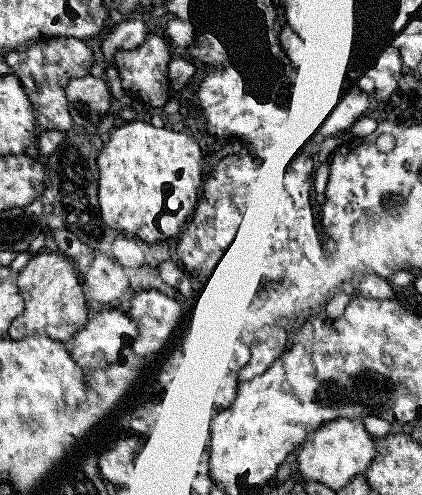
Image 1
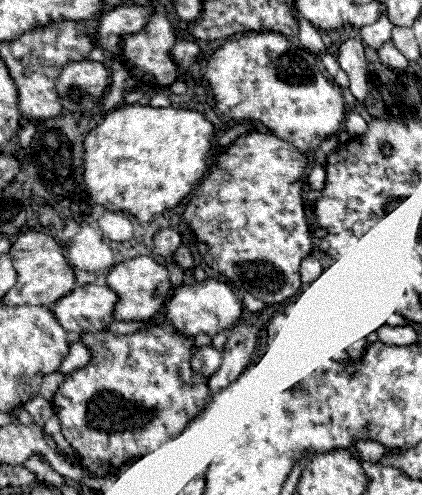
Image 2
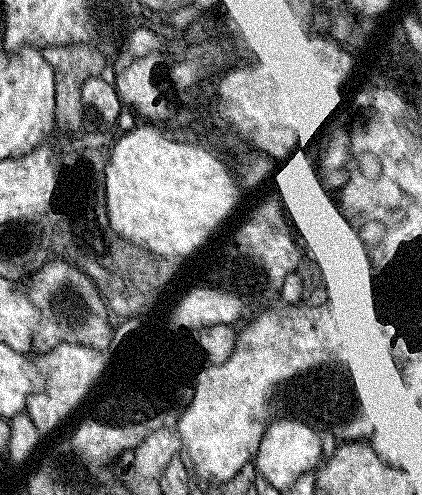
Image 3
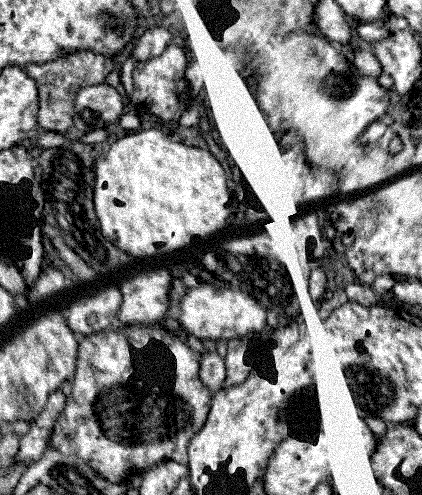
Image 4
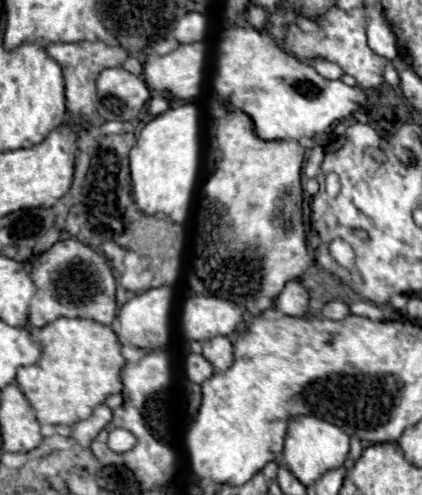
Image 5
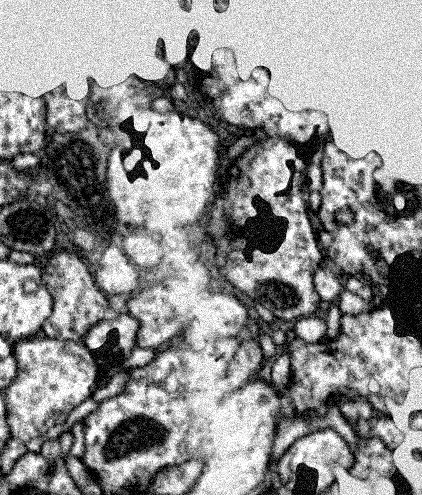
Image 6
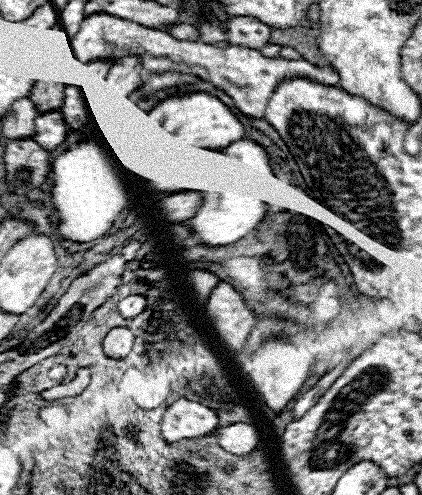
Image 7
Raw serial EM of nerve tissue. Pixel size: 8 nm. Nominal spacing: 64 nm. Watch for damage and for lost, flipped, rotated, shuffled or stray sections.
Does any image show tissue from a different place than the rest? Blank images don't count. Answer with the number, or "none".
7

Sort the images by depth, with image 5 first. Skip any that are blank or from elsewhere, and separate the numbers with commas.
5, 3, 4, 1, 2, 6

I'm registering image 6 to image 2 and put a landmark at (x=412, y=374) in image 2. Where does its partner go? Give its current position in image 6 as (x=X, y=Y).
(x=383, y=340)

